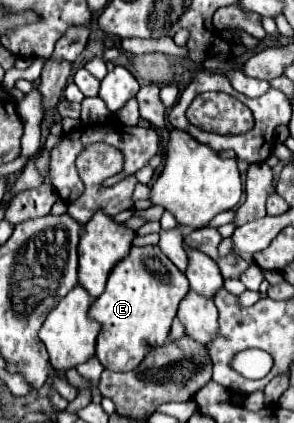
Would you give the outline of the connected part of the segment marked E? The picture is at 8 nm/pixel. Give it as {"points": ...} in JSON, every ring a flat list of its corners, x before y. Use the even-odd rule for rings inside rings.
{"points":[[133,246,131,252,115,264,105,292,89,310,91,318,103,324,95,346,95,356,103,368,119,372,133,370,151,348,165,344,177,306,187,290,189,282,185,274,171,266,171,260,159,250,159,246]]}

